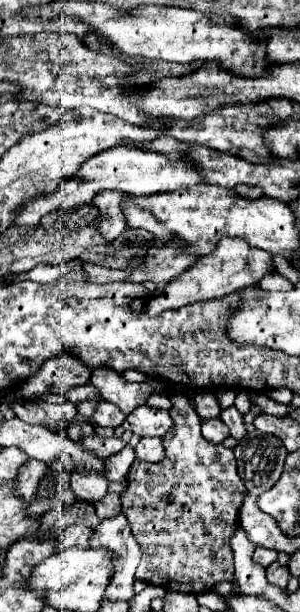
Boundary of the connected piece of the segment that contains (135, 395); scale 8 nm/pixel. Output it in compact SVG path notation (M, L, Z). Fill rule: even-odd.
M100 366L92 370L90 382L104 400L122 406L122 412L132 412L136 406L146 404L152 388L148 382L128 382L122 374L114 372L112 368Z

